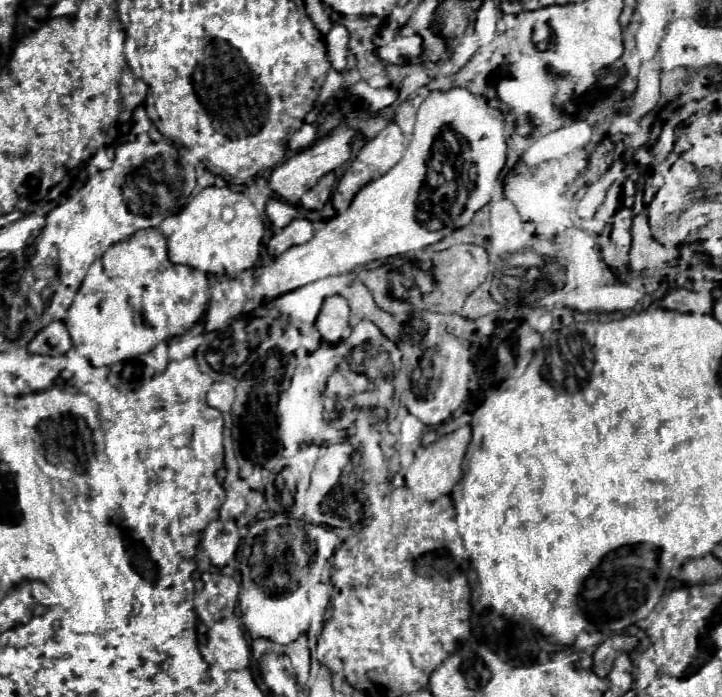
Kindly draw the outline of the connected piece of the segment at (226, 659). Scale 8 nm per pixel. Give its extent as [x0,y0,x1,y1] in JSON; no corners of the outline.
[207,618,249,670]

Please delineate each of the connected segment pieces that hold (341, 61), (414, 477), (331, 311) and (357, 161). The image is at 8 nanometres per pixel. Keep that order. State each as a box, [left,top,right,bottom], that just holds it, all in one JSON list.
[[327,24,347,72],[405,424,471,500],[315,296,349,344],[331,120,403,206]]

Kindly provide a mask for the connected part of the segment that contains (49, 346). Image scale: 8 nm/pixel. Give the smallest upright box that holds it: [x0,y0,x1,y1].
[27,322,73,356]

